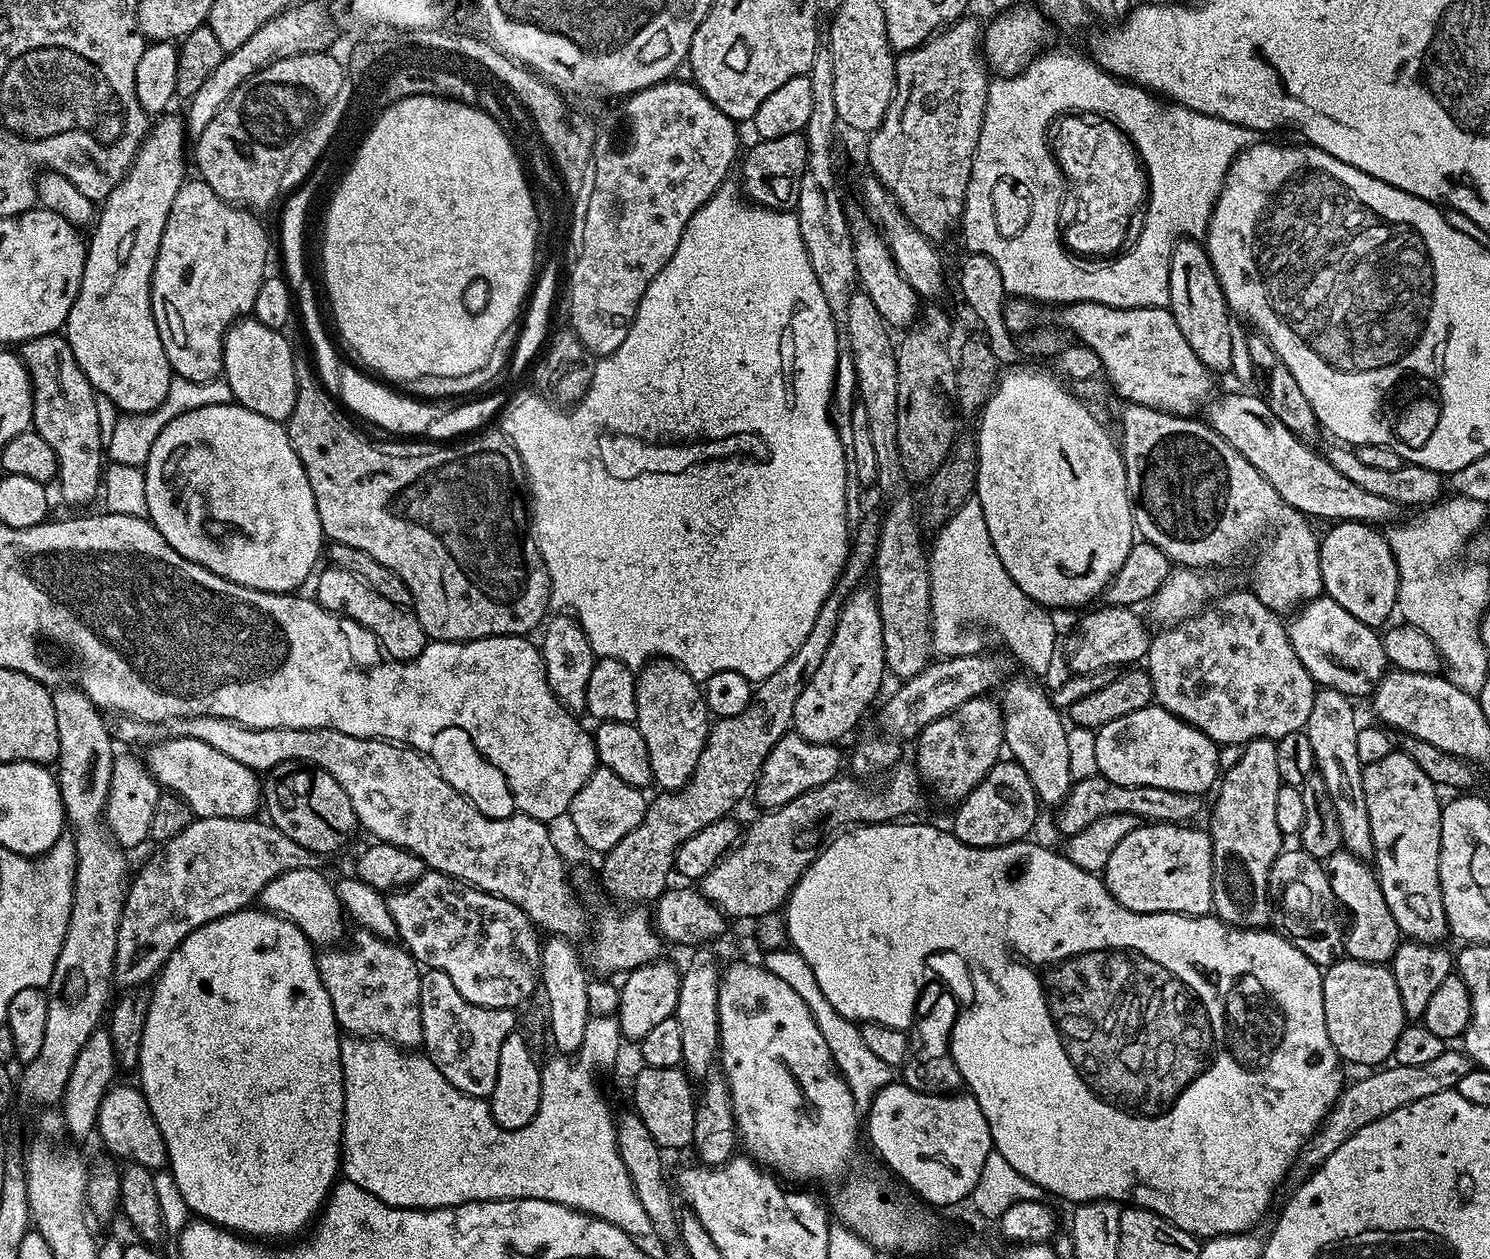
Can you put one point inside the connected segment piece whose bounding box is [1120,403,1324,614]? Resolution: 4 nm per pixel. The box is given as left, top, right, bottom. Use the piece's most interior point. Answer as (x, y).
(1193, 496)

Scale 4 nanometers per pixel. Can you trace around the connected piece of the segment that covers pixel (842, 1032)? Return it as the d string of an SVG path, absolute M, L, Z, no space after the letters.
M788 946L773 948L763 954L765 955L764 960L762 959L763 968L770 970L770 974L782 978L782 982L786 982L786 986L790 986L790 990L794 990L794 994L798 994L802 1002L806 1002L806 1010L810 1010L814 1022L818 1022L818 1030L822 1030L822 1038L826 1038L826 1046L830 1046L830 1054L834 1058L837 1070L840 1071L840 1077L850 1088L857 1112L866 1114L878 1093L888 1084L893 1083L893 1068L882 1062L882 1058L878 1058L866 1047L859 1023L838 1014L838 1010L834 1010L830 1002L826 1002L826 994L822 994L822 990L818 987L818 978L814 978L814 970L810 970L802 954L798 954Z

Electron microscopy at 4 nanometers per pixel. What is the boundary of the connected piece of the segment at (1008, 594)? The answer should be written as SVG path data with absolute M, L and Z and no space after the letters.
M974 498L962 502L954 515L935 533L936 541L928 552L928 577L932 583L932 650L937 657L971 656L972 631L983 624L989 624L1004 639L1004 644L1036 674L1042 674L1049 665L1050 657L1058 644L1056 624L1049 613L1035 604L1029 596L1006 574L1006 566L1002 566L1002 558L998 558L998 550L994 550L994 542L990 539L990 530L986 526L986 514L982 514L982 502Z

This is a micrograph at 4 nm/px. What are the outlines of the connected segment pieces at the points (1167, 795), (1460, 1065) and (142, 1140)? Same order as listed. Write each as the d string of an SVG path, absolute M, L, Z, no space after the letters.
M1097 774L1073 783L1064 803L1055 809L1056 828L1061 837L1067 838L1086 830L1090 822L1098 822L1098 818L1106 818L1110 814L1130 814L1137 821L1154 824L1184 824L1195 821L1192 819L1203 810L1204 804L1200 800L1203 799L1199 795L1162 790L1162 786L1122 786Z
M1445 1050L1438 1054L1438 1058L1426 1062L1423 1066L1402 1066L1392 1062L1369 1071L1372 1072L1369 1076L1354 1081L1352 1085L1349 1083L1336 1099L1336 1107L1324 1117L1324 1123L1312 1133L1308 1143L1300 1149L1296 1163L1292 1166L1291 1179L1296 1179L1296 1182L1307 1180L1317 1168L1322 1167L1326 1158L1330 1158L1330 1154L1334 1154L1334 1150L1338 1150L1338 1146L1342 1146L1342 1142L1346 1142L1346 1138L1358 1134L1362 1126L1370 1126L1370 1122L1378 1122L1378 1118L1386 1118L1394 1114L1394 1110L1402 1110L1402 1106L1418 1102L1418 1098L1430 1098L1430 1094L1453 1091L1456 1084L1462 1082L1464 1075L1473 1067L1472 1061L1463 1051Z
M113 1086L100 1102L96 1118L96 1132L104 1139L104 1144L116 1156L128 1156L131 1163L141 1164L153 1170L160 1170L167 1165L168 1151L162 1138L162 1130L158 1130L158 1122L150 1114L150 1106L146 1102L139 1087L119 1088Z

